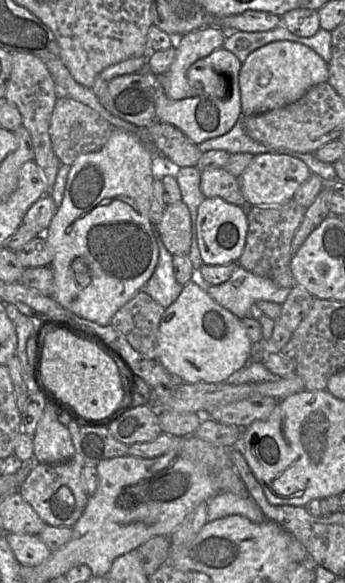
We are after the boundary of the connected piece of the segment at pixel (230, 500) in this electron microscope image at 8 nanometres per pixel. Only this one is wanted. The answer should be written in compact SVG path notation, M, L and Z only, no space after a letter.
M230 492L217 493L208 502L207 521L229 515L241 515L254 523L261 523L266 519L252 499L245 499Z

